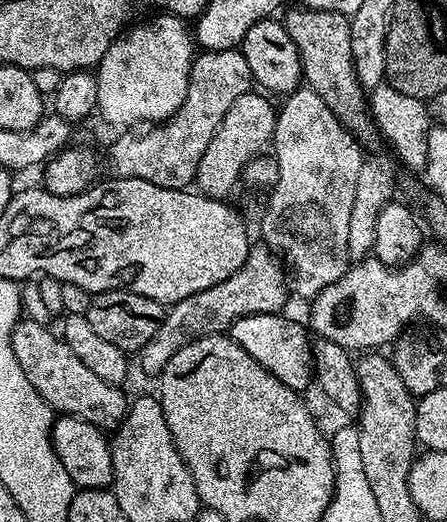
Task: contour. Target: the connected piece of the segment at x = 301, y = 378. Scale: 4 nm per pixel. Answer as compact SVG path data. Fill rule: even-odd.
M256 313L247 315L233 324L231 336L251 359L255 359L275 379L279 379L287 387L298 391L305 391L314 380L313 351L311 337L297 321L285 317L281 313ZM309 336L309 337L308 337Z

